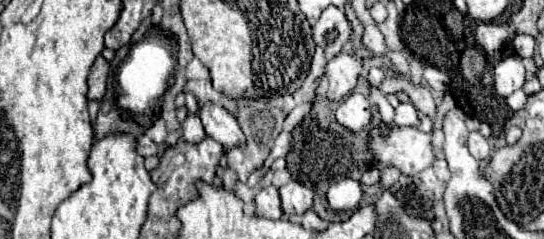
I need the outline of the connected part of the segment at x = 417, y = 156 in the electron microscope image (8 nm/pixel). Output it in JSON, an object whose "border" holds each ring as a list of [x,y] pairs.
{"border":[[[377,126],[371,129],[369,139],[375,151],[373,166],[377,169],[395,165],[405,175],[417,175],[435,161],[431,133],[423,133],[413,127],[393,127],[389,135],[383,136]]]}

